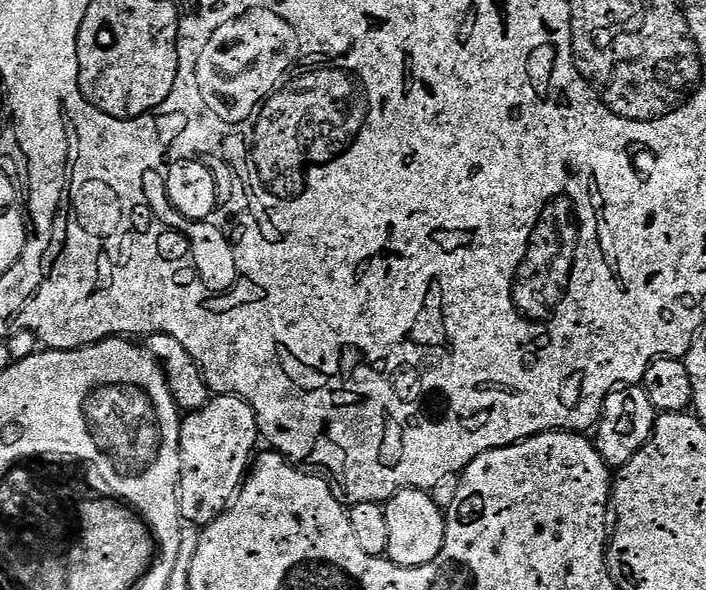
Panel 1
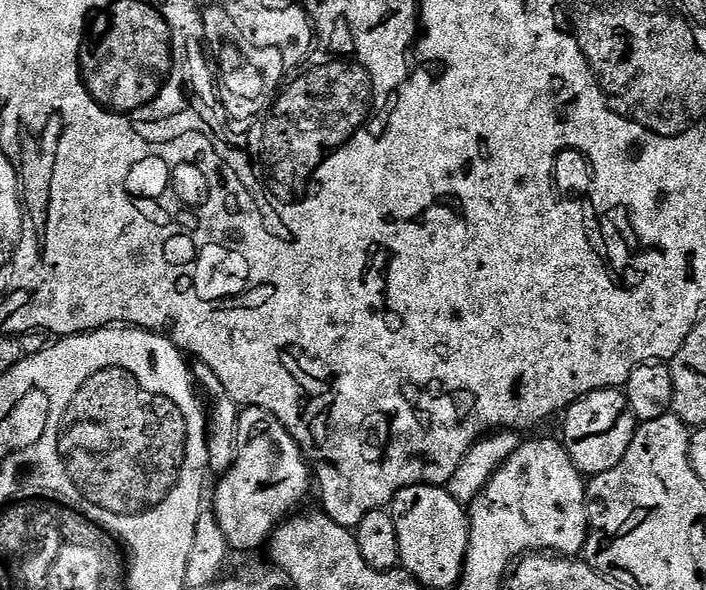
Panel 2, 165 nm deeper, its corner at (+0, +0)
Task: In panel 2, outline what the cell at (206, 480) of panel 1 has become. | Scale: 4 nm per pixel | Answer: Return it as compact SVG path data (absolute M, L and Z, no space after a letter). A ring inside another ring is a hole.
M245 407L238 418L238 434L236 435L236 457L228 472L219 477L216 484L216 497L211 497L210 508L215 513L218 526L225 534L226 542L233 553L252 552L269 543L270 537L281 524L285 523L297 511L296 508L308 496L308 487L313 487L314 476L310 471L309 461L294 438L270 414L261 408Z

